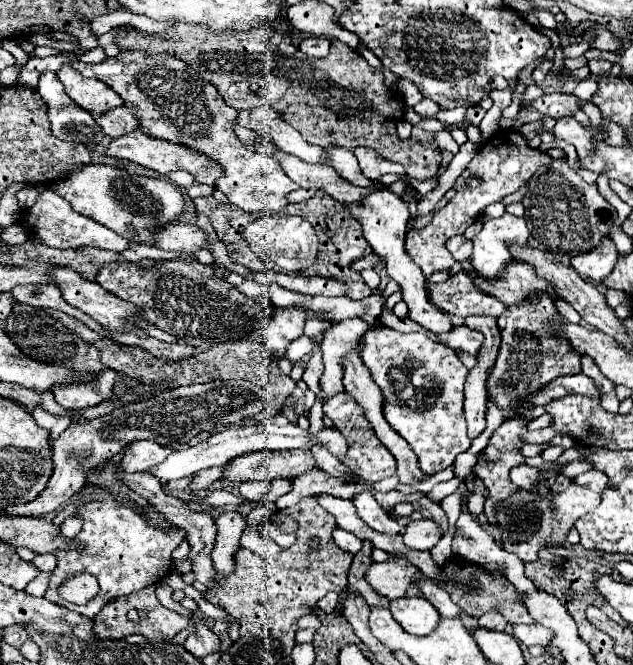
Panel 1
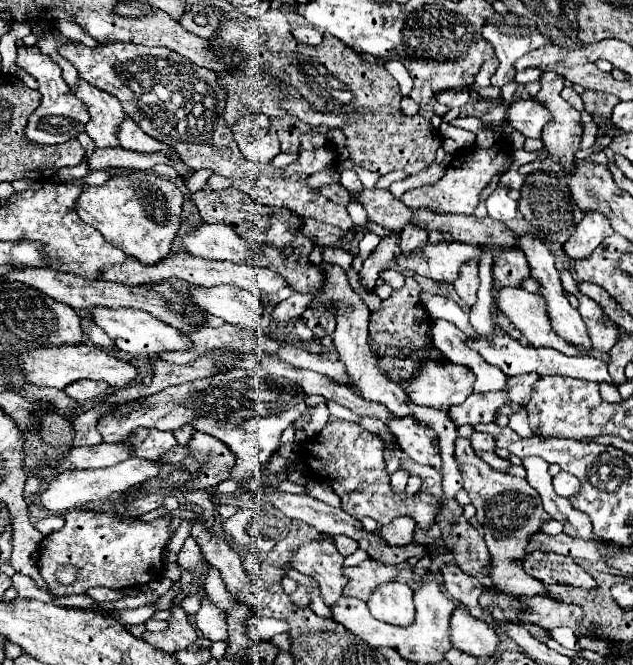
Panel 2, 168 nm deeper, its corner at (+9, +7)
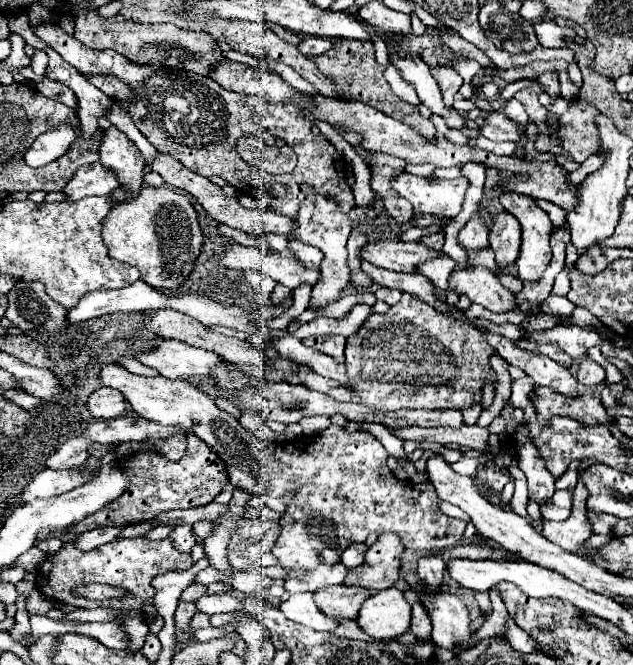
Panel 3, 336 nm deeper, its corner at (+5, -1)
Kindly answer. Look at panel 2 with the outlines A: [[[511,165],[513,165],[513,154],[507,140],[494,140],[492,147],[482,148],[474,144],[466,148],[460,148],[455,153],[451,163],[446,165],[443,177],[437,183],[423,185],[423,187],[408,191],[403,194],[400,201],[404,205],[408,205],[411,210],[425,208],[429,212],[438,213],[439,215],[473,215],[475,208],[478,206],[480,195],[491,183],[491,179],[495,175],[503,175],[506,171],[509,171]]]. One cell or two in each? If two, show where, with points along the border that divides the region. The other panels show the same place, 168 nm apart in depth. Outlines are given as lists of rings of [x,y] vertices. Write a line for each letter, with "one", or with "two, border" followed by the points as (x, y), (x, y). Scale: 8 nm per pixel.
A: one

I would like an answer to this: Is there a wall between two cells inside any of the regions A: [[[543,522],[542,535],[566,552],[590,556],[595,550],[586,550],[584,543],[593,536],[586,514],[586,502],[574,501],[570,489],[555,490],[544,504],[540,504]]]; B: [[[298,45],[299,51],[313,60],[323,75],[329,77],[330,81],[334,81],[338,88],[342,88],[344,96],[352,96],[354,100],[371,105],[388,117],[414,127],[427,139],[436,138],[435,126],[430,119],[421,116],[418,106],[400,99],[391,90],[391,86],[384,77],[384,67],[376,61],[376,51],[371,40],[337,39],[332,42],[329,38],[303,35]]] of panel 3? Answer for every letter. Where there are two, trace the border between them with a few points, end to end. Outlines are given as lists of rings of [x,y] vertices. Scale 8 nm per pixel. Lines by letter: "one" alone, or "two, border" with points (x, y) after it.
A: two, border (574, 501), (570, 513), (563, 520), (544, 520)
B: two, border (333, 42), (331, 47), (322, 54), (309, 57)

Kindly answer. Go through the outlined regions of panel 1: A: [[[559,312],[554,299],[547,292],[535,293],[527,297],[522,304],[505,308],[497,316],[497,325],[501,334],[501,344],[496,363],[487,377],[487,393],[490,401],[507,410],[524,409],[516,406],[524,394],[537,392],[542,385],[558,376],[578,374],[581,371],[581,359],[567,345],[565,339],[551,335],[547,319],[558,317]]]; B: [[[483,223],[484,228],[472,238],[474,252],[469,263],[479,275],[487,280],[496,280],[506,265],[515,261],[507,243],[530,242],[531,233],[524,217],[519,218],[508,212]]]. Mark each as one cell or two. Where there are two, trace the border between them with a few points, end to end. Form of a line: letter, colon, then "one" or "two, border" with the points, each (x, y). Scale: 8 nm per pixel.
A: one
B: one

